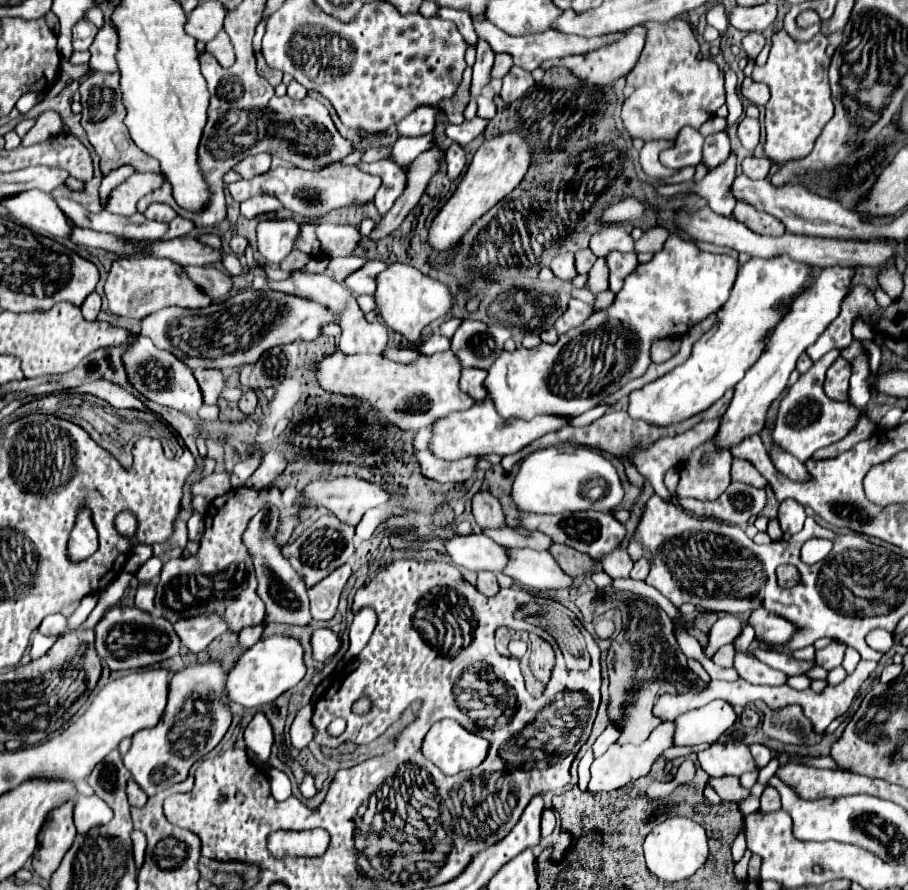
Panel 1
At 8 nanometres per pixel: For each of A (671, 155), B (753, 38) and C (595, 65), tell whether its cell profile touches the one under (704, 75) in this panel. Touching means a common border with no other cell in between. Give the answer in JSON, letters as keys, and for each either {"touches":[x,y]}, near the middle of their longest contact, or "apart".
{"A":{"touches":[684,127]},"B":"apart","C":{"touches":[640,53]}}

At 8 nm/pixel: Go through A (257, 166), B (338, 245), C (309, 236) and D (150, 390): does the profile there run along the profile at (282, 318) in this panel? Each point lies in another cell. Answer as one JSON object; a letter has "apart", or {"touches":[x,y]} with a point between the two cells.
{"A":"apart","B":"apart","C":"apart","D":{"touches":[167,351]}}

